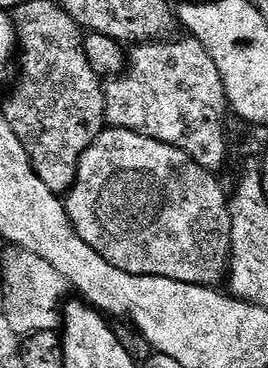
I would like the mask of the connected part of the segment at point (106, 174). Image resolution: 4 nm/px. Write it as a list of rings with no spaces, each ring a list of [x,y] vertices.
[[[108,127],[100,136],[93,141],[90,149],[81,157],[76,174],[76,184],[67,192],[66,206],[68,216],[74,225],[74,229],[86,241],[86,245],[93,247],[110,265],[122,269],[131,275],[149,275],[150,277],[166,277],[170,281],[182,281],[193,283],[199,287],[216,287],[225,282],[229,274],[229,260],[232,258],[231,245],[231,213],[229,211],[229,192],[224,192],[222,184],[216,180],[213,172],[207,171],[198,161],[194,160],[182,149],[178,149],[169,143],[158,141],[154,137],[146,137],[142,133],[134,133],[130,129],[121,127]]]

